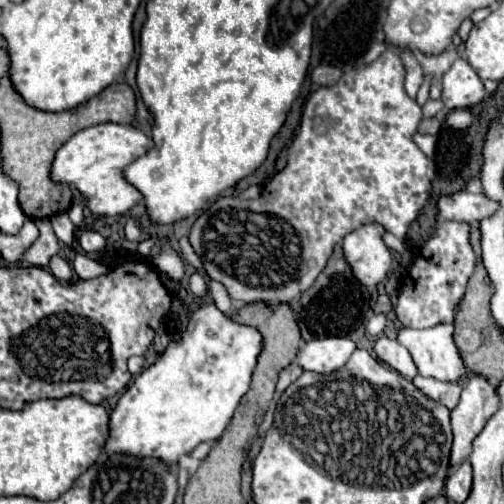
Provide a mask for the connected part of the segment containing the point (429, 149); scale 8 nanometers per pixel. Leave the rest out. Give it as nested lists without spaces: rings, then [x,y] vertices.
[[[415,133],[415,135],[413,135],[413,141],[415,141],[415,145],[417,145],[427,157],[433,155],[433,151],[435,151],[435,137],[433,137],[433,135]]]

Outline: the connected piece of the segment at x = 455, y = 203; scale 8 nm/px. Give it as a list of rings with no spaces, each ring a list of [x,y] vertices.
[[[457,191],[451,195],[443,195],[437,201],[439,217],[443,219],[461,219],[469,225],[479,223],[485,215],[493,215],[497,211],[497,203],[489,203],[483,195],[473,195],[467,191]]]

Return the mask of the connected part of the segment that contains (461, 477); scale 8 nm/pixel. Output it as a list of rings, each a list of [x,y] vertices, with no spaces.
[[[465,461],[457,471],[453,471],[447,477],[445,483],[445,497],[455,501],[455,503],[463,503],[469,497],[471,491],[471,463]]]

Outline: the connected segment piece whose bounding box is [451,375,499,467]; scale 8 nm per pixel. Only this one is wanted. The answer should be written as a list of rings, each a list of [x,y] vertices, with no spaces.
[[[471,375],[463,385],[461,401],[451,411],[453,447],[451,465],[459,467],[471,455],[471,443],[485,427],[487,419],[497,411],[497,393],[481,375]]]

